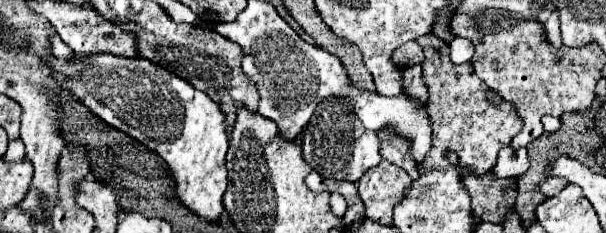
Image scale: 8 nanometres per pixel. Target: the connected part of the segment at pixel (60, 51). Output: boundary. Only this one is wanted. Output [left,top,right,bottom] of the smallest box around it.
[51,35,75,61]

